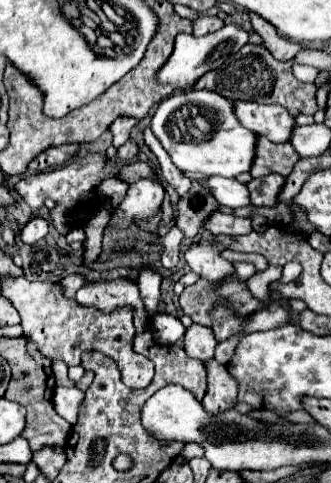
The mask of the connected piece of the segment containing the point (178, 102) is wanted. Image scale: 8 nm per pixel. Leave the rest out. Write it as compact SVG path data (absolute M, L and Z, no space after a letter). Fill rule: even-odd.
M181 90L165 98L151 120L151 130L185 174L237 176L251 170L257 134L235 118L233 102L211 90Z

